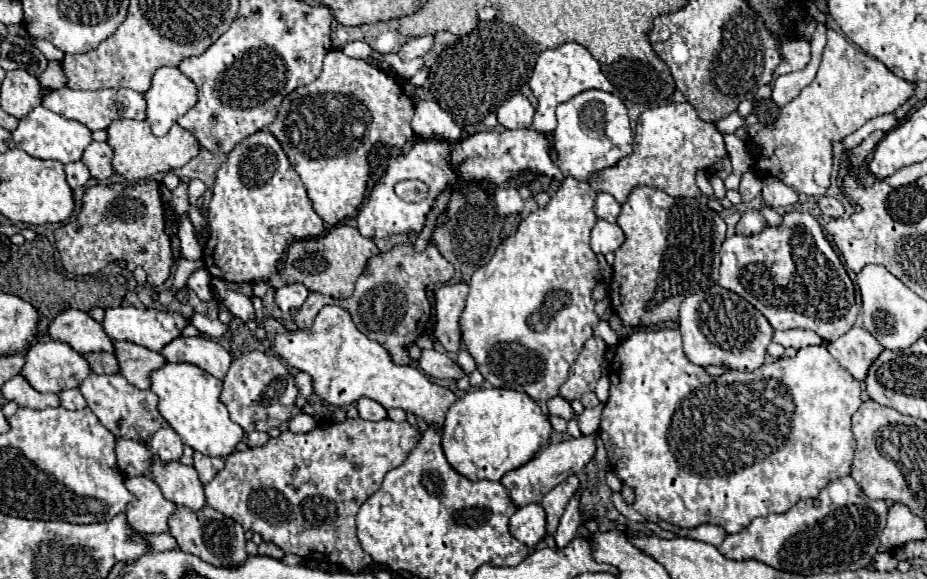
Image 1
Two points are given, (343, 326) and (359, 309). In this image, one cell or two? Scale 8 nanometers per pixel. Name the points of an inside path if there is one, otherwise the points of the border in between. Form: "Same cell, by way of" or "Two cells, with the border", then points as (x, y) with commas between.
Two cells, with the border (325, 306), (337, 305), (347, 310), (358, 330), (370, 339)

